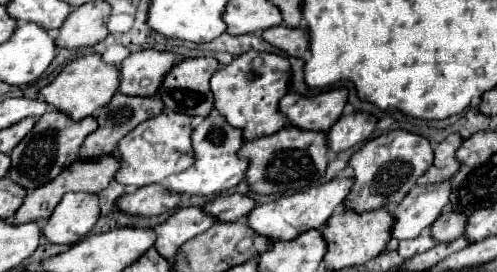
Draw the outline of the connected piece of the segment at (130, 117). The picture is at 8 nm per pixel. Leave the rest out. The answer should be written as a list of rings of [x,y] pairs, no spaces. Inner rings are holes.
[[[114,94],[114,98],[106,104],[106,108],[94,112],[94,116],[98,118],[98,130],[92,132],[86,142],[82,144],[82,160],[86,158],[100,158],[106,154],[114,154],[118,142],[130,132],[134,130],[134,126],[138,126],[140,122],[154,118],[158,114],[162,114],[162,100],[160,98],[140,98],[140,96],[126,96],[126,94]]]

